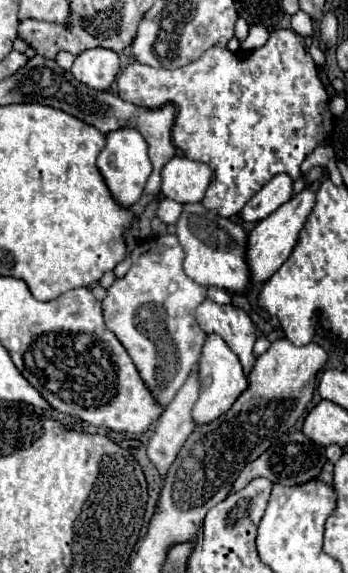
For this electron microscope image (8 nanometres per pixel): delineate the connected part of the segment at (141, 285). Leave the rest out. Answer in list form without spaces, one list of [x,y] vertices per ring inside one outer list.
[[[176,235],[140,241],[130,259],[132,267],[126,277],[116,279],[102,299],[102,315],[106,327],[126,347],[144,383],[166,407],[198,363],[198,349],[202,349],[206,333],[196,323],[194,311],[206,299],[208,289],[184,273],[184,251]]]

